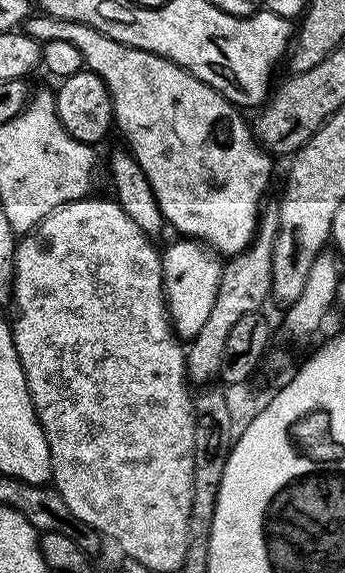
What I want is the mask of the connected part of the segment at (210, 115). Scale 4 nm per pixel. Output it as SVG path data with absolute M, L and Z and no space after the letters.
M31 16L24 23L24 32L28 36L37 38L39 42L51 42L52 40L68 40L79 50L85 69L90 70L96 76L100 76L100 80L104 80L104 84L108 88L108 92L114 101L114 120L116 123L117 133L122 133L125 145L128 147L134 159L140 164L140 168L144 172L144 176L148 176L148 184L152 184L152 192L156 196L156 204L160 208L163 219L167 223L170 222L179 230L179 235L185 236L190 240L205 242L211 250L222 256L233 256L243 253L249 246L254 233L258 231L258 219L264 209L262 197L266 194L266 189L270 186L270 173L273 172L274 166L271 155L262 149L249 121L242 119L243 111L235 106L233 102L229 102L220 92L216 92L208 84L204 84L196 76L192 76L184 68L180 68L176 64L169 62L167 58L156 56L152 52L144 52L140 48L128 48L124 44L120 44L116 40L112 40L112 36L104 36L104 32L96 32L96 28L88 28L88 24L76 24L72 20L60 20L59 18L48 18L45 16Z

